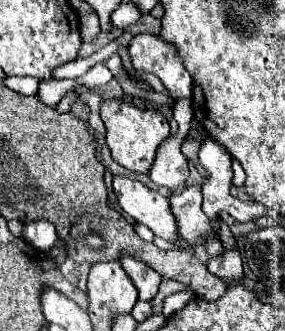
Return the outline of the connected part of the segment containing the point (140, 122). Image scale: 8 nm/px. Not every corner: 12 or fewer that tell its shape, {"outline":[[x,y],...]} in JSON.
{"outline":[[101,100],[113,158],[149,172],[169,122],[155,108]]}

